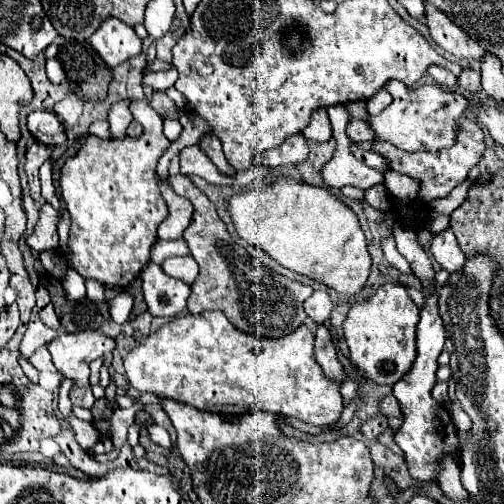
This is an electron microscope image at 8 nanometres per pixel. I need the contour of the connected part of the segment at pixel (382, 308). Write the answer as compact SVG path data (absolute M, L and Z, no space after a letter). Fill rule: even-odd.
M386 283L365 302L353 304L343 322L345 342L349 346L351 364L379 386L393 386L415 360L415 330L419 308L399 283Z

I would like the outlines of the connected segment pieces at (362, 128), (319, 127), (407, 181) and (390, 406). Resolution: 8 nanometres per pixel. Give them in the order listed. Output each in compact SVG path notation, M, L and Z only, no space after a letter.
M351 118L347 124L347 136L353 142L365 142L365 140L371 140L371 130L367 130L367 124L363 120Z
M317 108L311 114L311 122L309 126L305 126L305 130L301 130L301 134L307 140L315 140L315 142L327 142L331 138L331 122L327 116L325 108Z
M389 170L385 174L385 186L389 190L389 194L395 194L395 198L415 198L419 184L413 178L395 174L393 170Z
M389 394L389 396L385 396L381 402L379 402L379 412L383 414L383 416L387 416L387 418L401 418L401 414L399 414L399 404L395 402L395 398Z

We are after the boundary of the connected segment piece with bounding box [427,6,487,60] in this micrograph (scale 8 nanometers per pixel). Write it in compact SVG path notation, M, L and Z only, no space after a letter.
M427 6L427 26L431 38L449 54L465 60L481 60L487 52L471 40L457 24L453 24L443 12L435 10L435 6Z

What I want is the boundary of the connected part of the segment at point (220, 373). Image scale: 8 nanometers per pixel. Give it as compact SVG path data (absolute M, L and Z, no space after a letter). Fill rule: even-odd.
M203 312L199 316L187 314L161 326L155 334L133 348L125 358L125 374L131 386L139 392L175 398L205 412L245 414L253 410L265 410L291 416L313 426L327 426L339 420L343 412L343 398L339 394L339 384L325 378L323 370L315 362L313 340L315 338L305 324L283 338L259 340L235 330L223 312Z

